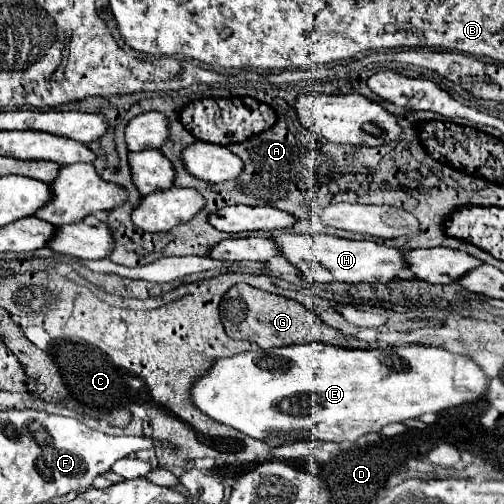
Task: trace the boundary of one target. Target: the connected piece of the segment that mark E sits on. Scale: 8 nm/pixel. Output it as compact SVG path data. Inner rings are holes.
M311 342L311 344L301 344L301 346L283 346L283 348L273 348L273 350L249 350L249 352L235 354L235 356L231 356L231 358L219 358L219 360L215 360L215 362L213 362L213 366L207 370L207 374L203 374L201 378L197 378L197 380L195 380L195 384L191 386L191 402L195 404L195 408L199 408L199 410L201 410L203 414L207 414L209 418L213 418L213 420L217 420L217 422L221 422L221 424L227 424L227 426L231 426L231 428L235 428L235 430L243 432L245 436L251 436L251 438L255 438L255 440L263 440L265 444L269 444L269 446L273 446L273 448L283 446L285 442L317 438L317 440L327 440L327 442L335 442L335 444L339 444L339 451L344 452L347 449L347 445L350 444L350 441L355 442L357 439L359 441L358 448L363 448L363 441L364 448L365 446L369 446L369 444L372 444L372 434L380 434L369 432L379 432L383 426L387 426L387 424L391 424L391 422L403 422L403 420L407 420L407 418L417 418L417 416L421 416L421 414L425 414L425 412L441 412L441 410L447 410L447 408L453 408L453 406L465 404L465 402L475 402L475 400L479 400L481 396L485 396L485 392L487 392L487 376L483 374L483 370L481 370L481 368L479 368L471 358L467 358L467 356L459 356L459 354L451 354L451 352L443 350L443 348L433 348L433 346L391 346L391 348L379 348L379 350L347 350L347 348L337 348L337 346L329 346L329 344L323 344L323 342Z

